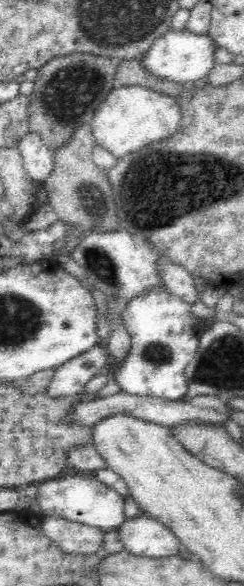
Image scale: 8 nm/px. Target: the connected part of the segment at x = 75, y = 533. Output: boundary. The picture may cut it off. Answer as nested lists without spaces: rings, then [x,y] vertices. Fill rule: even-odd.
[[[44,515],[40,524],[46,536],[64,552],[74,554],[100,553],[100,546],[104,542],[104,530],[101,528],[48,515]]]

